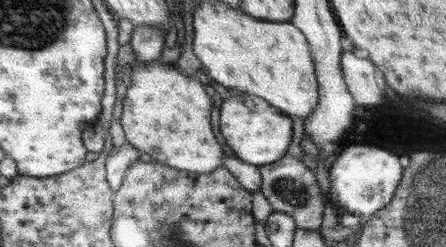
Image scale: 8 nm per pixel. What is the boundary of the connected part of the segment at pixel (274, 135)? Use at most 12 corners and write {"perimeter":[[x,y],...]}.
{"perimeter":[[255,95],[223,100],[220,132],[261,167],[292,142],[292,120]]}

